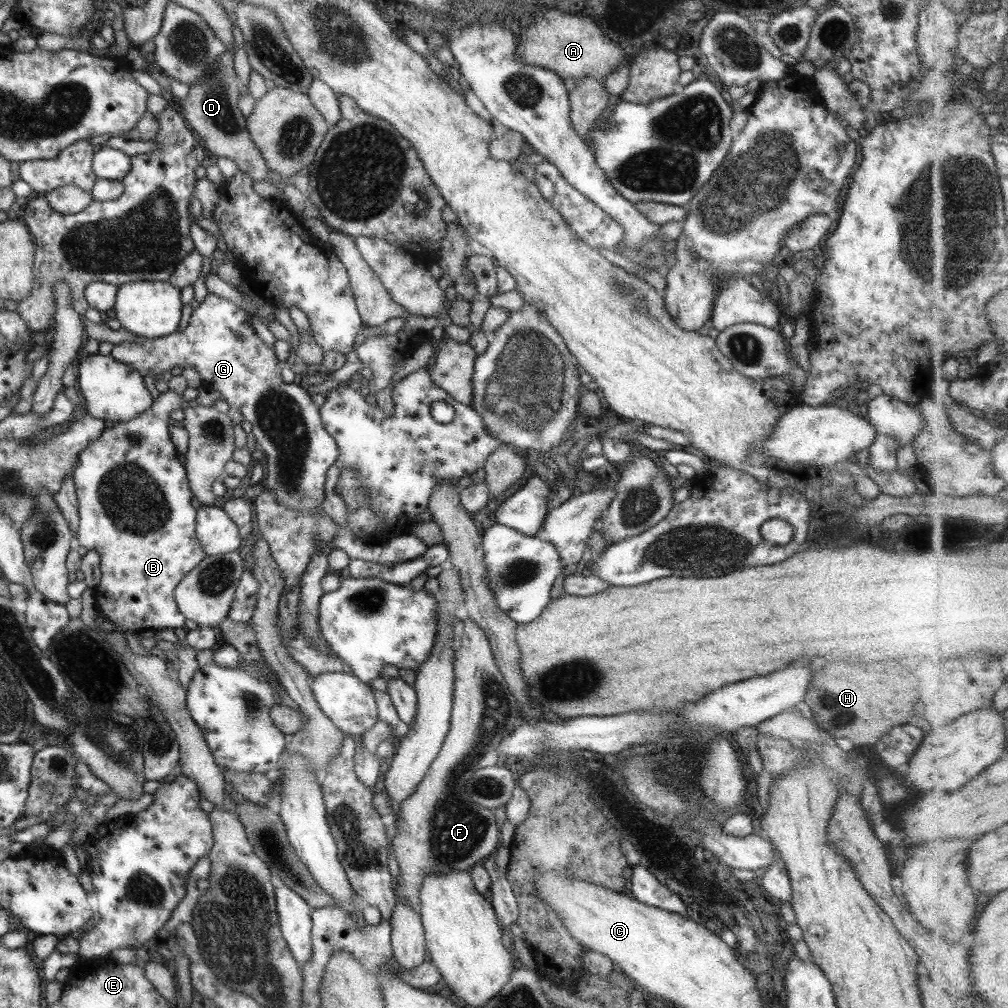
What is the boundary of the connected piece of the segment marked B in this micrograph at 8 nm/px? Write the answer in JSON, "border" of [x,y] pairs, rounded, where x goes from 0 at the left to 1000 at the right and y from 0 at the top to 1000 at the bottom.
{"border":[[[167,386],[151,397],[151,402],[134,415],[103,424],[98,435],[91,437],[77,450],[71,468],[78,511],[74,533],[84,546],[94,546],[99,552],[99,576],[96,582],[91,583],[94,607],[102,610],[121,627],[158,627],[188,621],[176,606],[172,585],[184,568],[204,550],[199,546],[192,529],[194,506],[189,502],[191,491],[185,468],[176,455],[178,449],[166,430],[165,419],[170,419],[168,409],[179,405],[180,399],[180,393]]]}

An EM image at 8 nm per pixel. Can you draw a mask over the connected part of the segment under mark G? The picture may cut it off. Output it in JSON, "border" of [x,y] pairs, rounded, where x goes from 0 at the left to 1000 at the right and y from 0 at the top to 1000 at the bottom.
{"border":[[[205,291],[201,299],[196,302],[196,305],[190,308],[186,325],[184,325],[182,329],[178,329],[176,327],[166,333],[161,333],[154,336],[134,333],[133,338],[123,338],[121,340],[113,341],[109,348],[109,352],[114,357],[130,363],[130,365],[134,366],[141,373],[141,375],[145,371],[152,374],[154,371],[160,371],[164,367],[169,367],[172,364],[182,366],[183,363],[191,363],[198,373],[200,381],[199,385],[216,389],[219,397],[223,398],[227,404],[235,405],[235,407],[237,407],[240,411],[241,416],[249,420],[250,430],[248,436],[251,437],[248,438],[255,438],[255,440],[259,443],[259,446],[261,446],[261,452],[263,452],[263,472],[260,473],[262,480],[261,483],[272,492],[273,498],[281,504],[288,504],[289,506],[294,506],[295,508],[317,508],[319,507],[319,498],[321,495],[321,478],[323,477],[323,468],[334,454],[335,442],[332,440],[330,435],[322,429],[322,426],[317,418],[315,405],[311,402],[308,397],[308,393],[301,385],[301,381],[296,378],[292,381],[283,381],[279,377],[277,372],[279,360],[273,355],[270,344],[271,343],[261,341],[261,338],[253,331],[250,319],[248,318],[248,313],[245,312],[245,310],[224,296]]]}

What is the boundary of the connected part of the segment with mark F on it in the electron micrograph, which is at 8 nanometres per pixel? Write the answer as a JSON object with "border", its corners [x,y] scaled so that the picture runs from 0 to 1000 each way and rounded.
{"border":[[[469,615],[455,620],[448,655],[451,672],[446,716],[440,737],[428,755],[412,784],[397,797],[392,808],[395,823],[387,832],[395,857],[390,873],[391,886],[402,892],[415,907],[415,883],[424,867],[465,864],[476,851],[487,848],[495,839],[496,828],[489,804],[467,796],[459,777],[472,765],[491,759],[492,738],[516,720],[514,700],[489,654],[481,629]]]}

